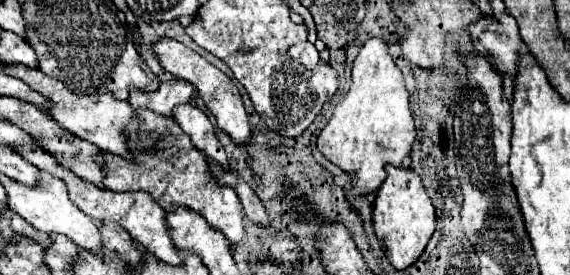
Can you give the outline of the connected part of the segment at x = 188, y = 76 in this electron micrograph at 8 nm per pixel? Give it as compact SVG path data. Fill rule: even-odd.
M160 37L154 45L152 51L158 59L158 63L164 67L164 71L172 73L178 79L190 81L194 85L194 89L198 91L198 95L202 97L204 105L208 107L208 111L216 117L216 123L222 131L226 131L236 143L244 143L250 137L250 125L248 125L248 117L240 99L240 93L236 89L236 85L230 81L230 77L226 77L218 67L210 65L204 57L200 57L196 51L192 51L190 47L178 43L176 39L170 37Z

